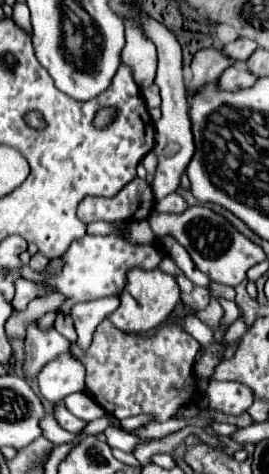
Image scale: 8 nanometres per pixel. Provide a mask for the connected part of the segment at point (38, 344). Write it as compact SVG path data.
M36 323L28 325L24 345L26 345L26 353L28 353L26 371L32 377L36 377L50 359L54 359L56 355L60 355L64 351L70 351L70 347L72 347L72 343L68 339L64 339L56 329L40 331L36 327Z

